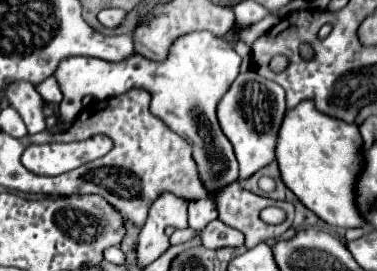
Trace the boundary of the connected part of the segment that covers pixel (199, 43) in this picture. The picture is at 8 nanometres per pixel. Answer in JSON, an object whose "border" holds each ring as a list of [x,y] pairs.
{"border":[[[193,31],[193,33],[185,33],[181,37],[177,37],[171,47],[169,53],[163,61],[149,61],[143,55],[129,55],[123,61],[103,61],[103,59],[95,59],[95,57],[69,57],[63,59],[55,71],[55,77],[61,85],[63,91],[63,100],[61,101],[61,119],[65,121],[64,125],[56,124],[51,127],[51,133],[61,133],[67,128],[69,123],[73,123],[77,118],[77,113],[82,109],[82,99],[85,95],[93,95],[95,99],[109,99],[121,93],[127,93],[133,87],[141,87],[145,91],[151,93],[151,113],[155,117],[159,117],[171,131],[175,131],[177,135],[181,135],[183,139],[187,139],[187,143],[191,143],[193,147],[193,161],[197,165],[199,171],[199,179],[203,183],[203,187],[207,191],[221,191],[223,187],[231,185],[237,181],[237,163],[235,163],[235,153],[231,151],[231,143],[229,139],[223,135],[215,109],[219,99],[227,93],[227,87],[235,81],[235,77],[239,75],[239,65],[241,65],[241,57],[237,55],[235,47],[225,39],[225,37],[217,37],[211,31]]]}

